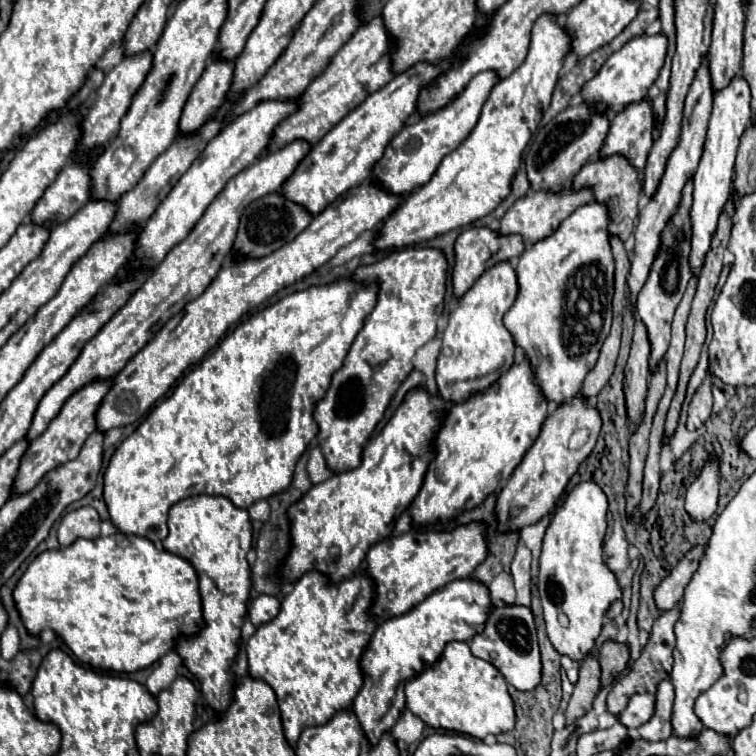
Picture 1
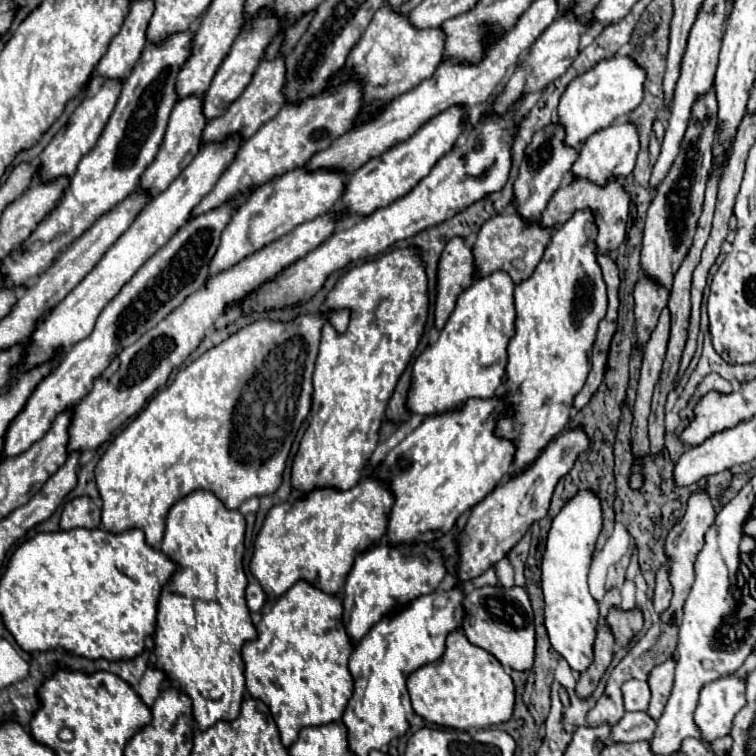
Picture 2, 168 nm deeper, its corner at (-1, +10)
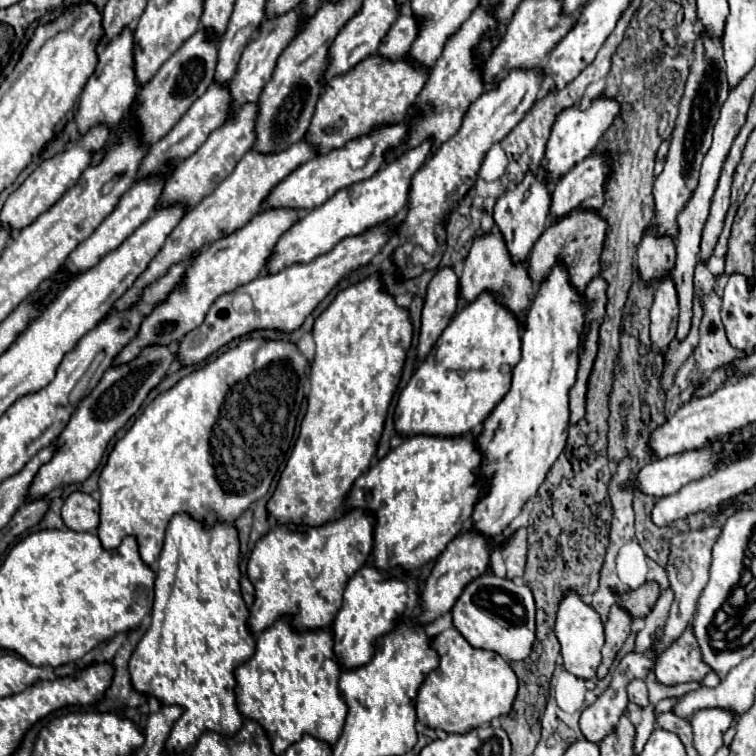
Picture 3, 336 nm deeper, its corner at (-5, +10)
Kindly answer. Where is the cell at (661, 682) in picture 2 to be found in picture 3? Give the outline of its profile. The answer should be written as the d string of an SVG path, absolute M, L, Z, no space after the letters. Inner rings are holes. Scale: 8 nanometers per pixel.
M692 627L684 629L684 633L658 655L654 671L658 681L664 685L702 681L708 673L712 673L712 669L702 661Z

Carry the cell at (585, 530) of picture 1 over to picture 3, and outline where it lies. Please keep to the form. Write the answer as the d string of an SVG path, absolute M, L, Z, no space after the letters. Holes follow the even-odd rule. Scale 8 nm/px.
M568 593L558 607L556 635L558 635L558 641L562 645L564 667L578 679L594 679L596 669L602 661L600 649L604 645L604 627L602 627L600 615L590 605L582 603L582 599L576 593Z

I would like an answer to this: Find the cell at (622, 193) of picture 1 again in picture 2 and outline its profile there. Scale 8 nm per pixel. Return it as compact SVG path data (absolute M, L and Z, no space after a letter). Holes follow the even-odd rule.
M574 177L566 187L562 185L552 195L542 217L544 217L544 221L556 221L556 225L558 225L558 223L564 223L576 209L584 209L584 207L592 209L596 223L598 223L598 237L596 237L598 253L614 251L626 239L626 221L630 215L630 193L624 189L624 183L620 183L620 179L616 179L616 177L610 177L606 181L606 185L598 185L588 179Z

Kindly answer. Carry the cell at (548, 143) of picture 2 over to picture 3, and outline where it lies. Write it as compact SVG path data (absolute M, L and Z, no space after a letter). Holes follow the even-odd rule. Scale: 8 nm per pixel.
M528 173L520 185L514 189L508 189L494 207L494 223L498 231L502 233L502 239L506 243L506 249L510 253L512 263L524 263L526 257L532 251L532 245L536 239L544 233L548 227L548 209L550 209L550 191L544 179L538 179L538 175Z

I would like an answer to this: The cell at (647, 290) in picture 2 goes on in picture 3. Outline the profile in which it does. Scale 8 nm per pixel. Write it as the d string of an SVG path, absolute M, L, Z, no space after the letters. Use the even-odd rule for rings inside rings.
M650 225L644 231L644 237L638 245L638 269L640 275L650 281L658 279L664 273L672 271L676 259L674 239L668 235L658 235L656 229Z

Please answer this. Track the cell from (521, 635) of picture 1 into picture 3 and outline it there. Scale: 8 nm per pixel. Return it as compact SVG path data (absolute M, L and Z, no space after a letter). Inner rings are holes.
M480 575L464 587L462 595L452 607L452 623L472 647L494 651L508 661L522 661L530 655L536 629L532 591L526 585L510 579Z

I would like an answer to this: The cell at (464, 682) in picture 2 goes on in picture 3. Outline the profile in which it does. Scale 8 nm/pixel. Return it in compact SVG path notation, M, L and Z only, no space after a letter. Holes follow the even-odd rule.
M454 627L438 633L430 645L438 653L440 665L426 677L416 697L416 717L422 725L446 733L468 733L512 709L518 679L498 653L474 649Z

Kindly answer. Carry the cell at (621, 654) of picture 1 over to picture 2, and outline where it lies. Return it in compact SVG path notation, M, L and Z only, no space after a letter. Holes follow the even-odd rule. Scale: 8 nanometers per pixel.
M612 609L606 619L616 645L620 649L626 649L632 641L632 637L642 629L642 613L638 609L632 611L622 611L622 609Z

